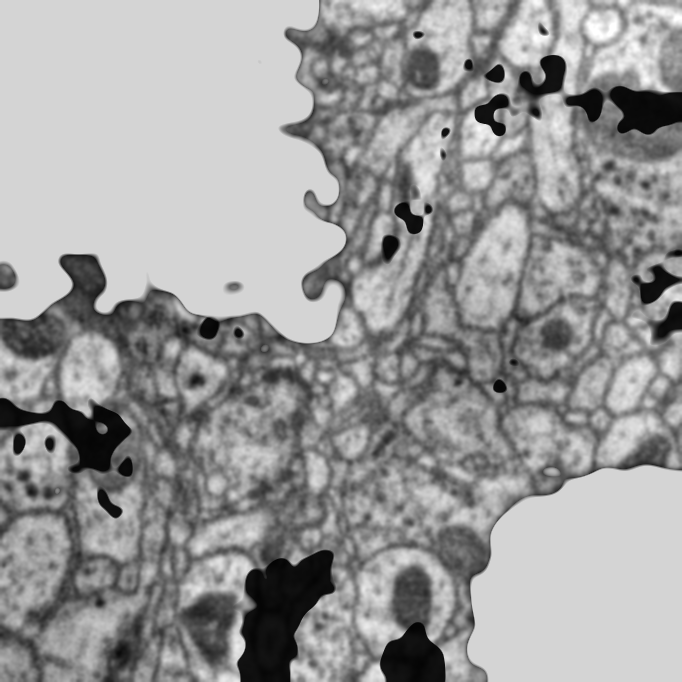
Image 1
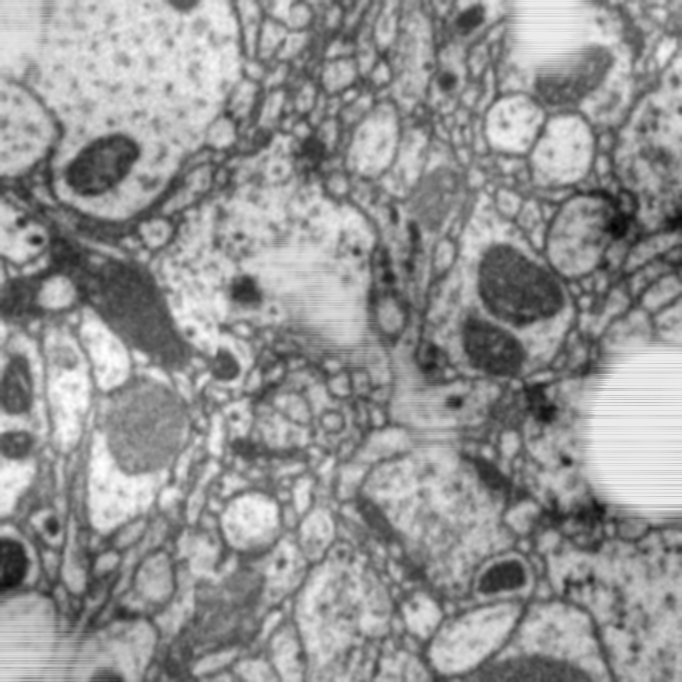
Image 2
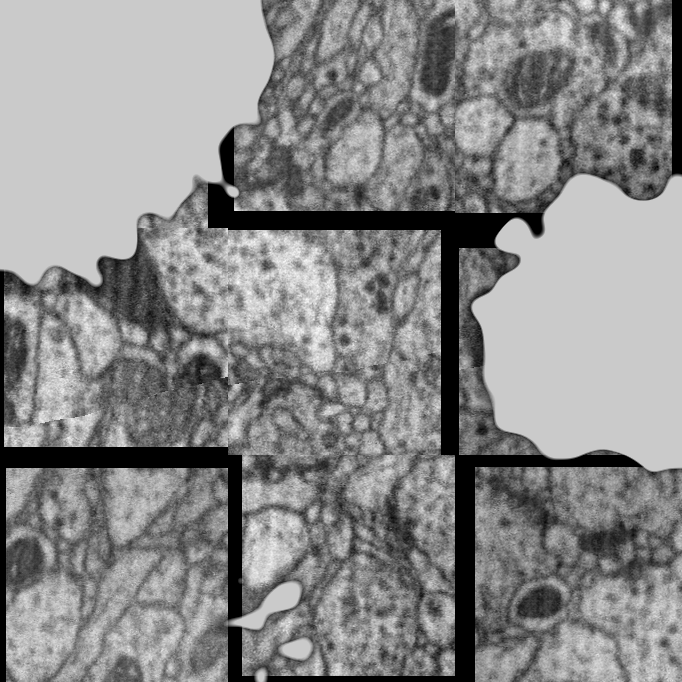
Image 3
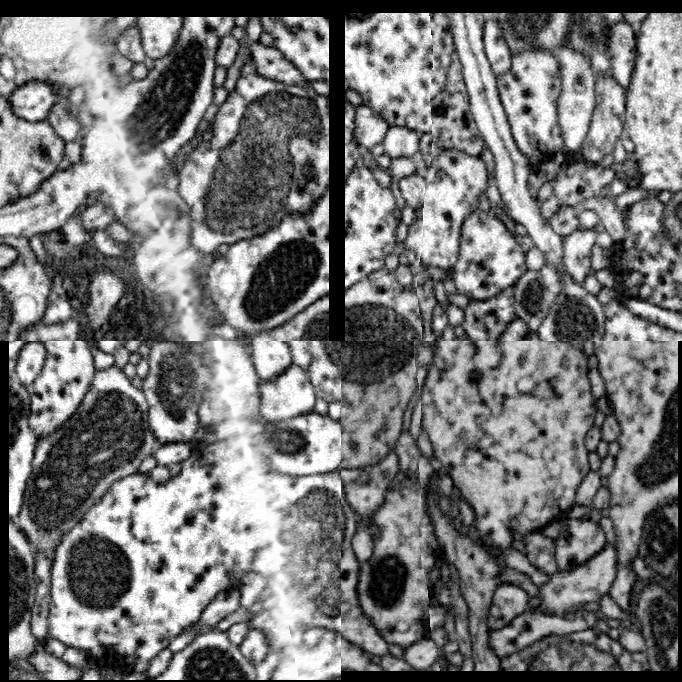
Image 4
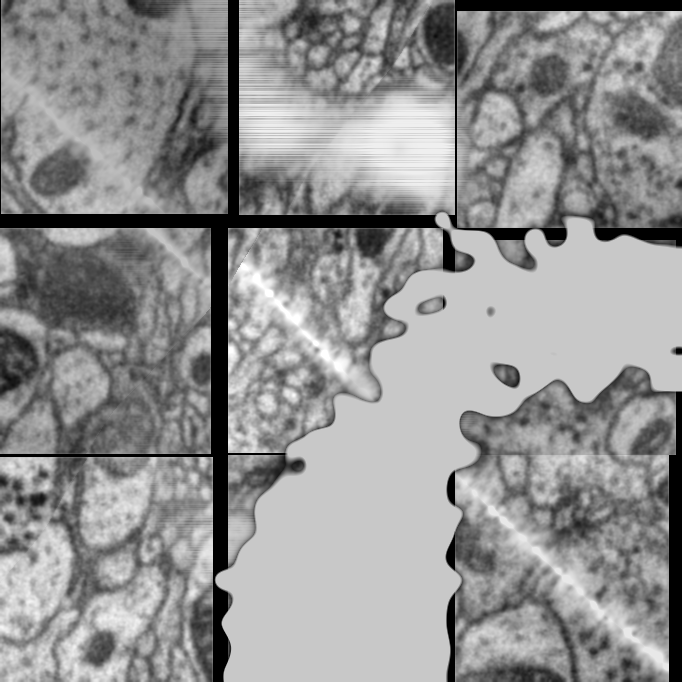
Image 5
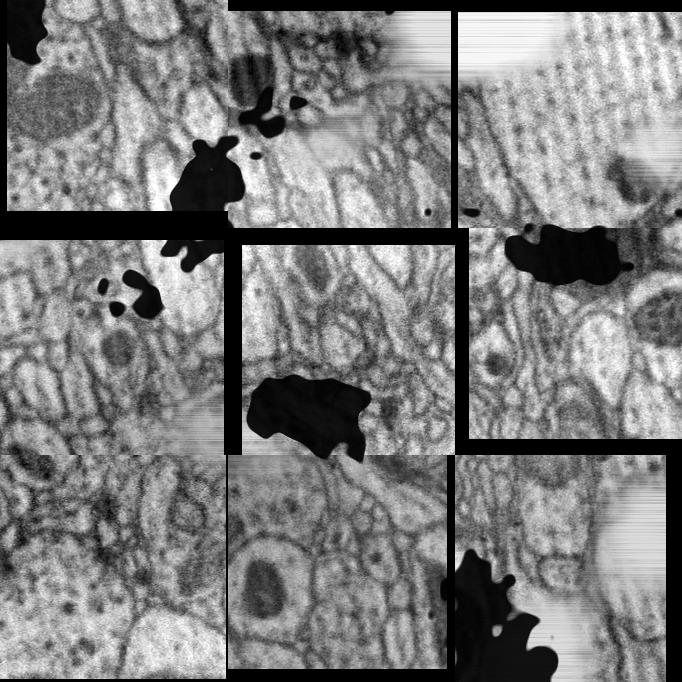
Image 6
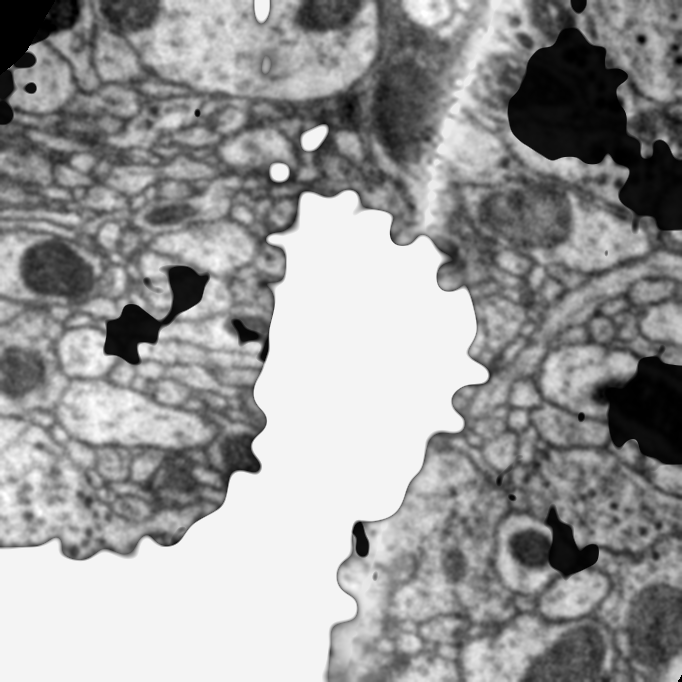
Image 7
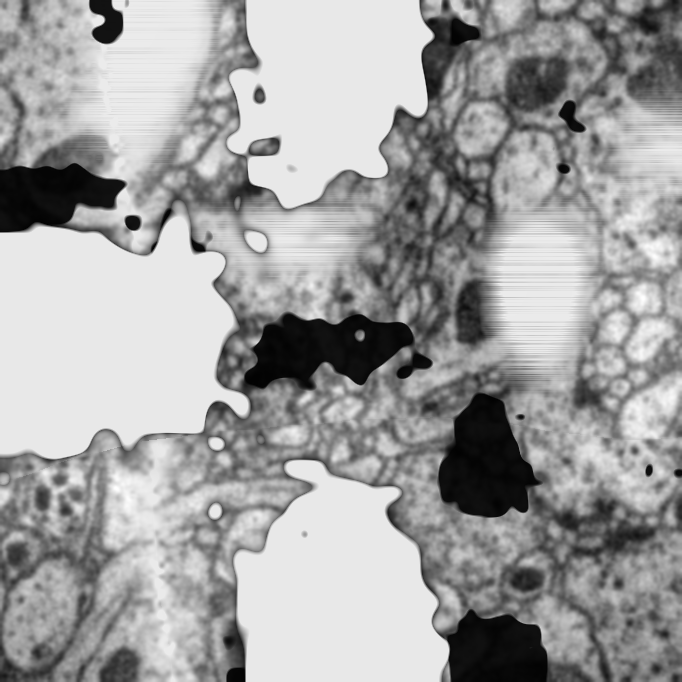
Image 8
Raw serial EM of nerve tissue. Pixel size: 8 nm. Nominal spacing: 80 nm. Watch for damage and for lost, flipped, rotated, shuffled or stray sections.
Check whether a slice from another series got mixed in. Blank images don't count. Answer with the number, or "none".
4

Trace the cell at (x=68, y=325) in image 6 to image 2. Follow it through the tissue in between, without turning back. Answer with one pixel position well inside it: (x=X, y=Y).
(x=626, y=338)

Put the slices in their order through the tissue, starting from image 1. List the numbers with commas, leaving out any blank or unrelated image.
1, 6, 5, 7, 8, 3, 2

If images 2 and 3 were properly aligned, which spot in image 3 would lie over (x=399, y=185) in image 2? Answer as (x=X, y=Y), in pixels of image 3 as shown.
(x=388, y=186)

